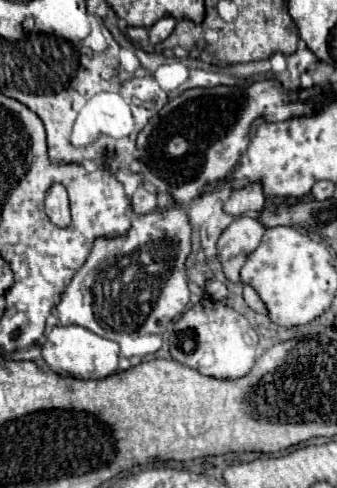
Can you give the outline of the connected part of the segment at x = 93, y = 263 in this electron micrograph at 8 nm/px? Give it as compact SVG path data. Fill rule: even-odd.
M184 208L168 212L152 212L146 216L134 216L130 232L116 238L96 238L92 252L84 266L76 270L70 284L66 286L58 308L62 326L78 324L94 334L114 340L120 344L120 356L146 356L154 354L162 346L162 336L170 320L184 312L190 302L190 290L184 270L184 260L190 254L190 224Z

